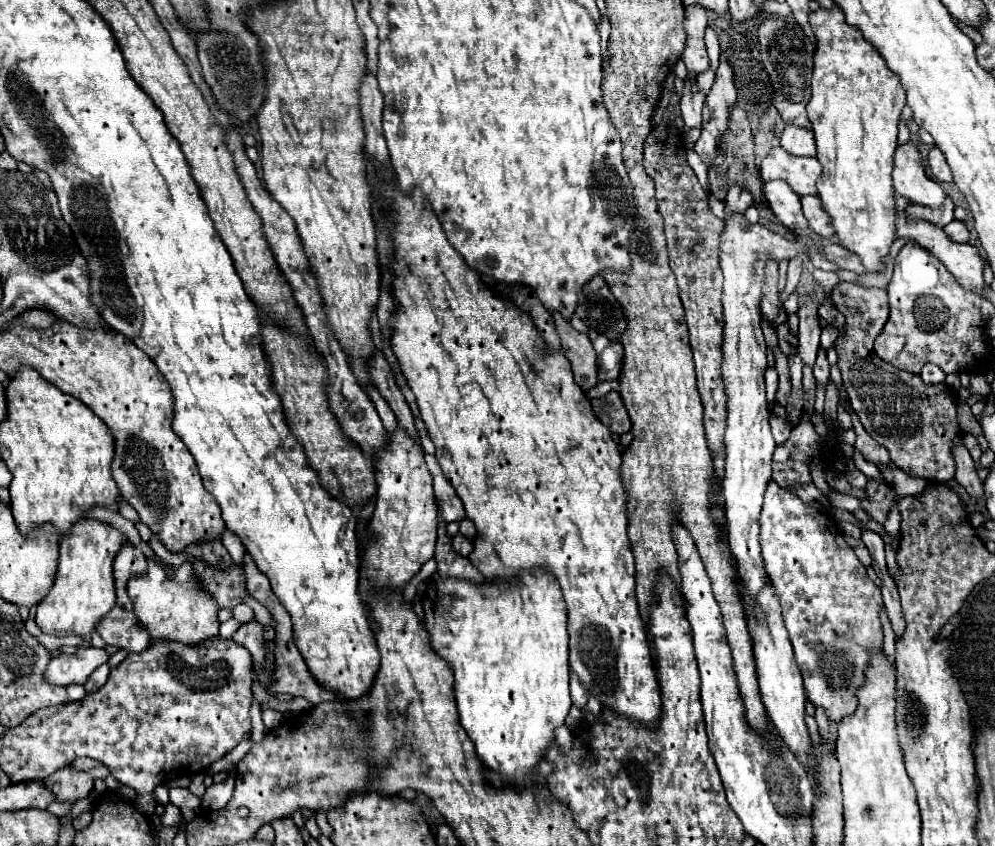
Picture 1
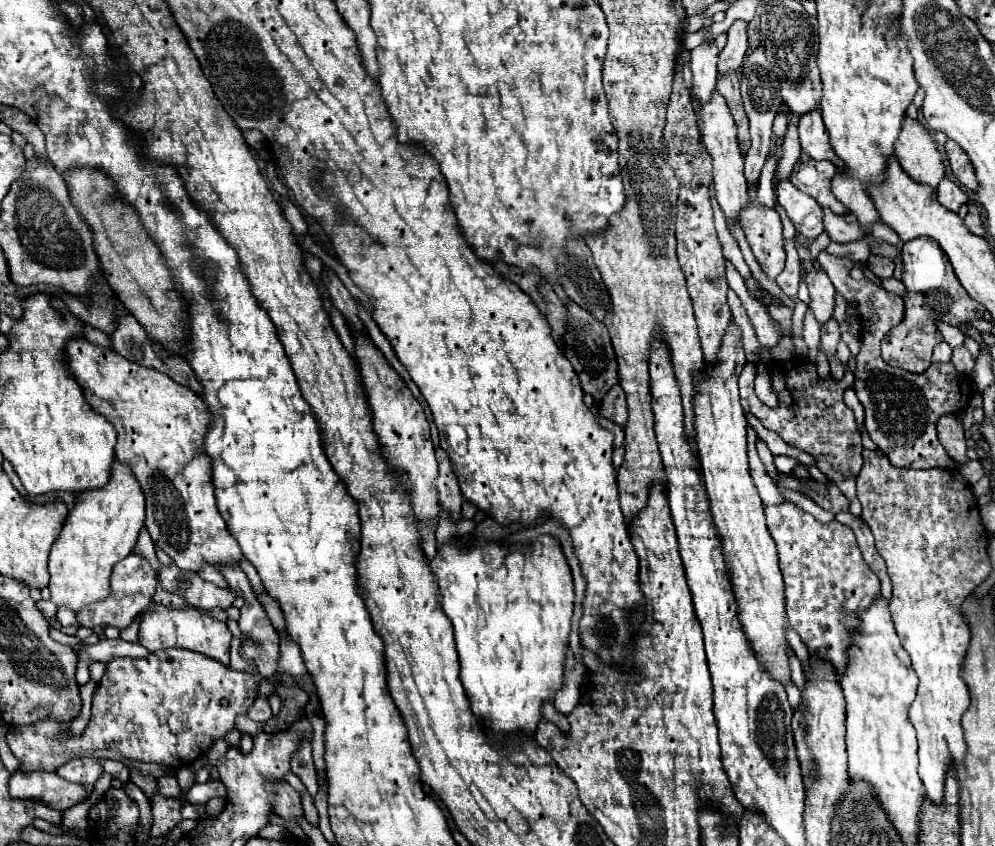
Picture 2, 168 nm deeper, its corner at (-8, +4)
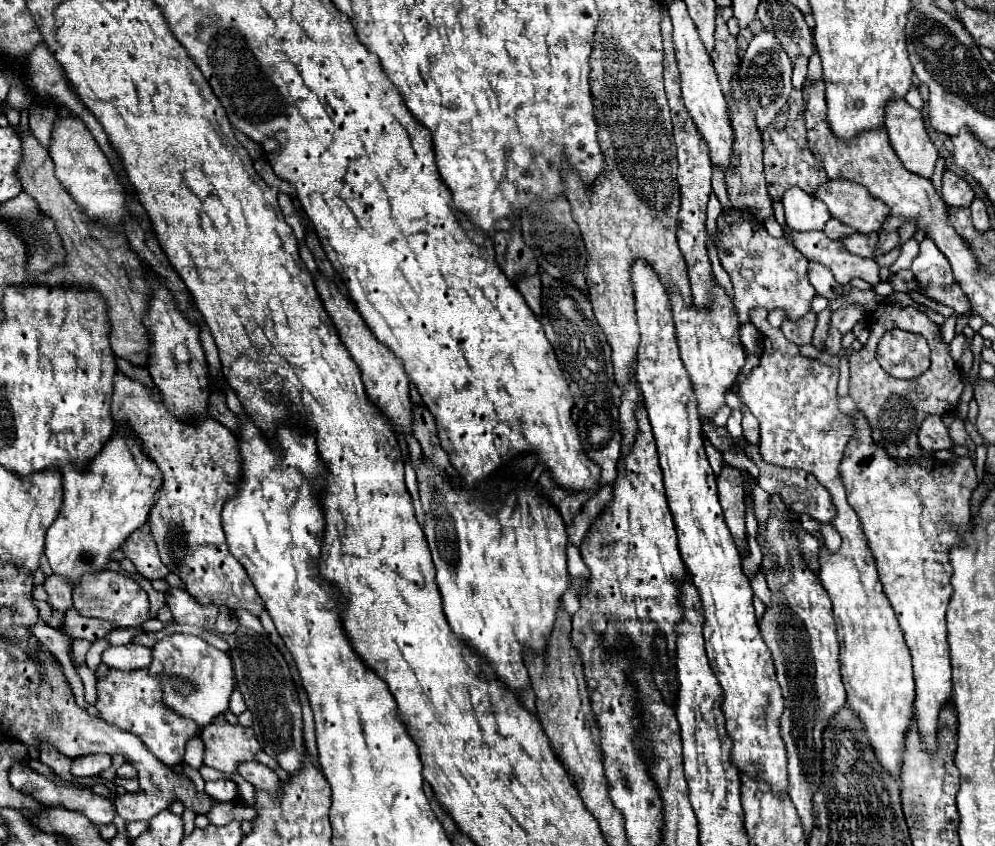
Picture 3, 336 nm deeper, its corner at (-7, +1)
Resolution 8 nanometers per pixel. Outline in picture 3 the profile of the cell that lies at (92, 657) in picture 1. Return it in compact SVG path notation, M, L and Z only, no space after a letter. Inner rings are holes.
M132 642L126 646L112 646L102 654L102 662L116 670L148 668L152 662L152 648L132 644Z

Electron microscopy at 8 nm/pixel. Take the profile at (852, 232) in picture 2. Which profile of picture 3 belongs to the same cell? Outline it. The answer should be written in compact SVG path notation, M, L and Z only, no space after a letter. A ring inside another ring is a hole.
M852 234L848 238L844 238L844 246L856 254L856 256L862 256L862 258L876 258L878 252L876 252L876 244L878 244L878 234Z

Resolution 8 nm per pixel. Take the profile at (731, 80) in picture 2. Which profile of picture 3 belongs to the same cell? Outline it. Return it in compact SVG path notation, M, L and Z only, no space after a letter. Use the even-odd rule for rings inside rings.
M722 8L716 10L716 32L714 32L714 50L712 50L712 60L714 60L714 68L720 80L720 86L724 90L724 96L730 100L728 92L730 92L730 78L738 68L738 44L736 38L728 32L726 20L722 18Z

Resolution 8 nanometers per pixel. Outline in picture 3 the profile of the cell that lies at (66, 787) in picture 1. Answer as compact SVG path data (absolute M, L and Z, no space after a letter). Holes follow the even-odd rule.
M86 754L72 760L70 772L74 776L98 776L110 766L112 766L112 758L108 754Z

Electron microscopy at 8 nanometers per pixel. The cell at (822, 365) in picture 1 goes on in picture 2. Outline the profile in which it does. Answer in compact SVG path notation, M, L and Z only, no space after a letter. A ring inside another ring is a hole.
M827 321L823 327L821 327L821 349L823 353L831 359L835 357L835 349L837 349L837 343L841 339L841 333L839 333L839 327L837 327L837 321Z

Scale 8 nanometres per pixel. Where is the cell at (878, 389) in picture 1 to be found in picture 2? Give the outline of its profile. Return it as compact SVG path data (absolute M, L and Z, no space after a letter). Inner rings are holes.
M821 251L817 261L829 275L837 293L841 293L849 305L855 305L861 317L861 349L857 353L857 371L853 389L865 407L865 429L871 441L889 457L889 461L895 467L953 469L955 461L947 455L945 447L937 439L937 421L941 415L961 413L969 405L973 389L965 379L967 375L957 373L951 361L931 365L925 373L919 375L889 367L881 359L879 343L883 335L903 319L903 297L885 291L867 277L861 281L851 279L849 277L851 259L839 259ZM865 303L873 303L873 307L871 309L863 307Z

